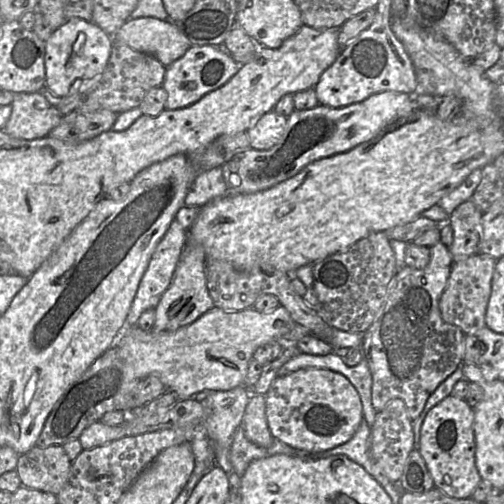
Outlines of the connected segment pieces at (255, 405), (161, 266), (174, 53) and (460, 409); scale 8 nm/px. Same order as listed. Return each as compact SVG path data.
M251 393L246 406L241 427L246 438L257 446L269 448L275 442L266 418L266 395Z
M175 219L158 243L145 271L126 318L126 327L135 326L141 314L154 309L170 285L183 248L188 241L188 230Z
M155 17L130 18L113 38L134 50L156 57L165 67L193 46L174 22Z
M449 395L430 409L421 426L419 452L436 488L451 498L471 497L482 479L475 464L474 409L466 400Z

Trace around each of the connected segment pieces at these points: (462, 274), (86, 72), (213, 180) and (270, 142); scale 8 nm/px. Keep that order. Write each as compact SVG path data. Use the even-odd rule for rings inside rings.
M476 253L464 260L453 263L447 285L439 300L441 317L446 323L459 327L464 334L469 335L475 335L479 329L486 327L485 315L491 295L495 265L496 260L493 257L481 253Z
M66 19L45 41L45 86L54 95L66 97L76 87L93 81L105 70L112 45L113 38L92 20Z
M212 168L196 177L185 197L184 206L202 207L227 195L227 193L228 189L222 174L222 168Z
M270 111L262 115L246 131L250 148L256 150L268 150L277 144L287 124L287 117L275 111Z

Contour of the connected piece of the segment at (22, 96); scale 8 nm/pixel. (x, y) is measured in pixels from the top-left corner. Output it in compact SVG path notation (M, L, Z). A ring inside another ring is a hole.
M15 92L11 114L3 131L9 136L33 140L47 136L62 115L40 92Z

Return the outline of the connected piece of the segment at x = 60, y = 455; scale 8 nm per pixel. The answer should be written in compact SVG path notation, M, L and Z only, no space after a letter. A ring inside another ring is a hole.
M35 445L19 457L15 470L19 475L22 486L57 495L69 477L71 463L63 445L52 445L46 448Z

